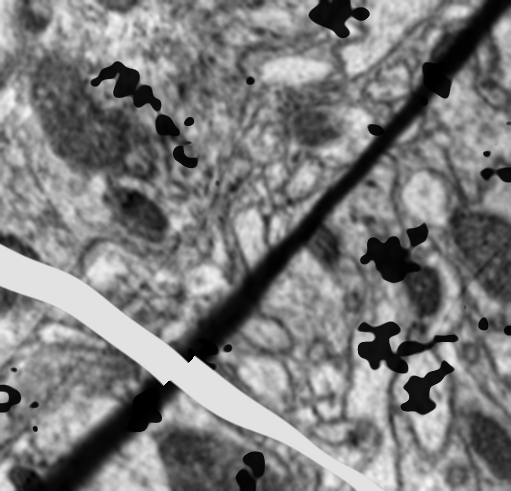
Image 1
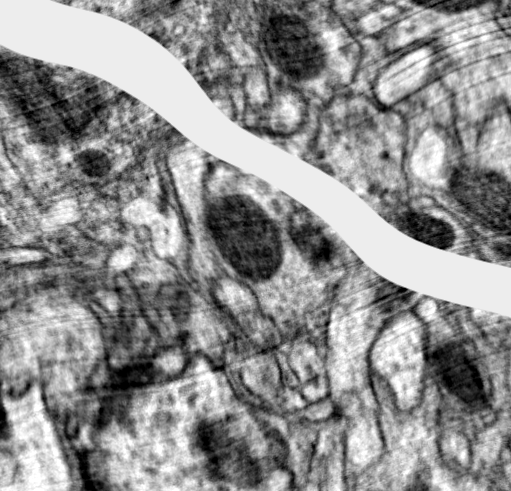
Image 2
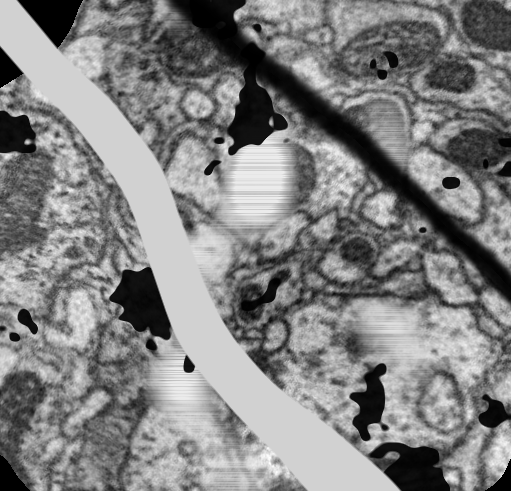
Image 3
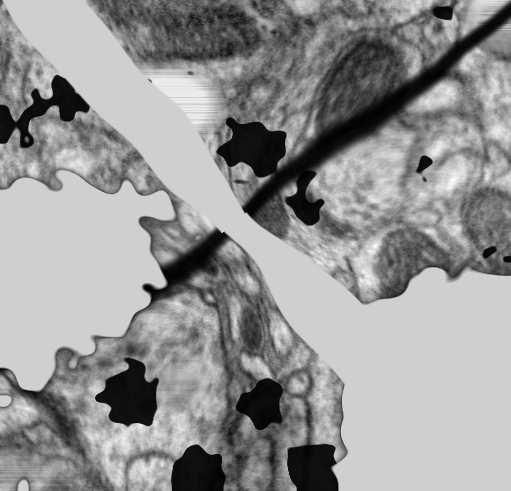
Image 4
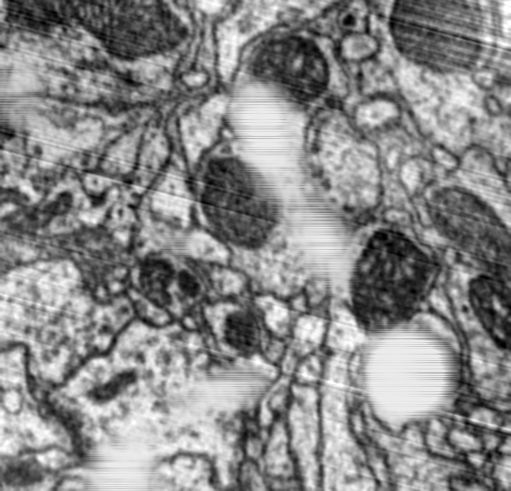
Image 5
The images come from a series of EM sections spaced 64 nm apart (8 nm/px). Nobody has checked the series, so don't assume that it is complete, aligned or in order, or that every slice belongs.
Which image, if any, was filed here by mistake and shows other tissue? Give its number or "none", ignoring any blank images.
none

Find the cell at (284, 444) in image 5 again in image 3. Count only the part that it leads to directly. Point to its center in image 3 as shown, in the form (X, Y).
(503, 308)

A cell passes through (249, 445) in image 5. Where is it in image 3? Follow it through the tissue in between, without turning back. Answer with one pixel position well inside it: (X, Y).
(488, 324)

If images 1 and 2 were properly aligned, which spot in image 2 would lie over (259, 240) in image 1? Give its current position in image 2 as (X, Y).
(197, 183)

